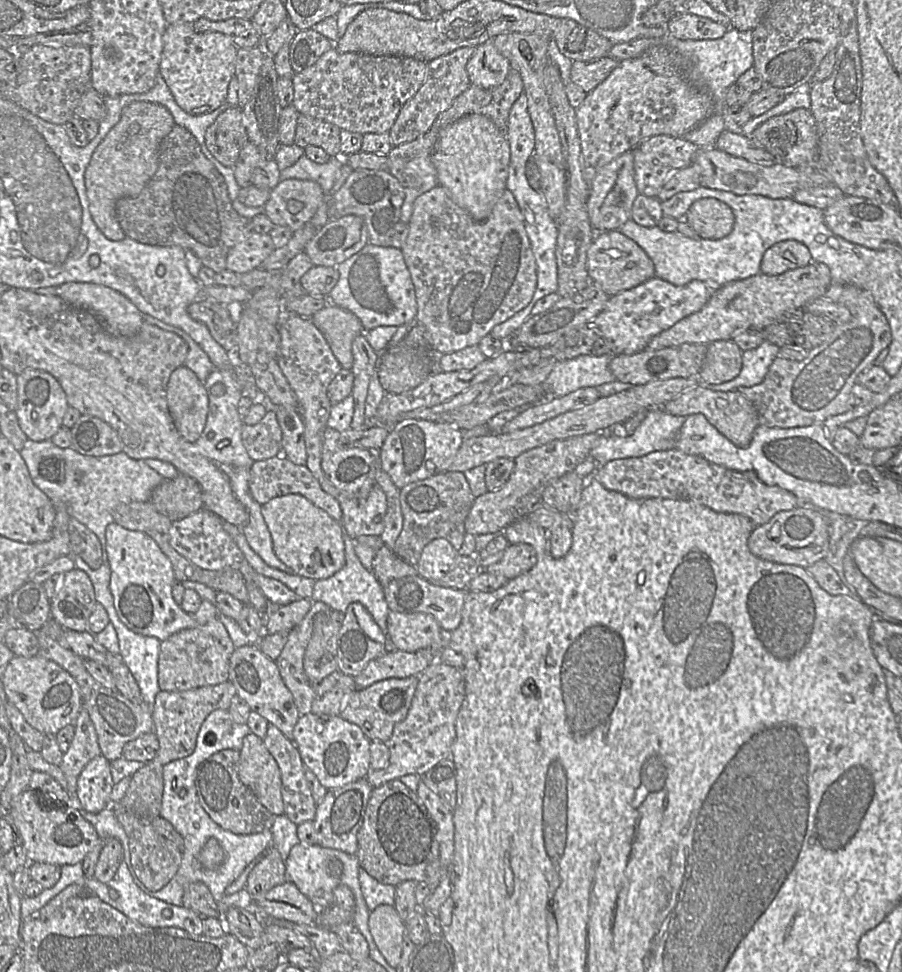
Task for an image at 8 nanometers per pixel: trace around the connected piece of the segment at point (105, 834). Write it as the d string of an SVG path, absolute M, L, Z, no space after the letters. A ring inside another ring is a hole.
M109 805L98 813L91 813L80 809L80 813L85 820L92 824L101 840L116 838L121 842L123 847L123 862L128 865L131 871L128 837L122 825L117 820L112 806Z

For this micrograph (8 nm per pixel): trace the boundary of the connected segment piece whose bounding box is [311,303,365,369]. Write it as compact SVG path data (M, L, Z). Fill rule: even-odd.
M328 303L311 319L327 340L342 369L351 369L352 342L356 336L365 333L359 318L344 308Z

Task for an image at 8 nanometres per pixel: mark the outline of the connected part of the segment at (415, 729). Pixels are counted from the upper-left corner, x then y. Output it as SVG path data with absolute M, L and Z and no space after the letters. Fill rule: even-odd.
M435 661L419 674L418 685L407 716L396 724L392 736L386 742L390 752L388 765L381 770L370 771L366 776L373 788L408 774L422 776L440 761L451 758L451 746L456 736L455 722L464 698L465 680L460 668Z

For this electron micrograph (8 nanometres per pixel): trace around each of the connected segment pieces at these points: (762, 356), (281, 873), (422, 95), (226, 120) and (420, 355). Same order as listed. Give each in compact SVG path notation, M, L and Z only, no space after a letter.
M764 340L757 348L743 352L743 365L739 375L721 384L705 384L713 391L733 391L739 387L752 387L762 383L769 368L779 356L780 347Z
M270 845L250 872L245 889L253 898L261 898L273 887L287 881L285 862Z
M465 46L427 62L425 79L419 90L402 106L393 126L390 141L393 146L410 142L425 133L437 116L452 105L452 101L471 85L466 65L476 47Z
M231 106L221 112L205 132L205 145L222 165L234 168L247 135L240 107Z
M417 322L398 344L379 353L376 373L386 393L401 394L421 384L433 371L432 348L428 346L428 334Z

